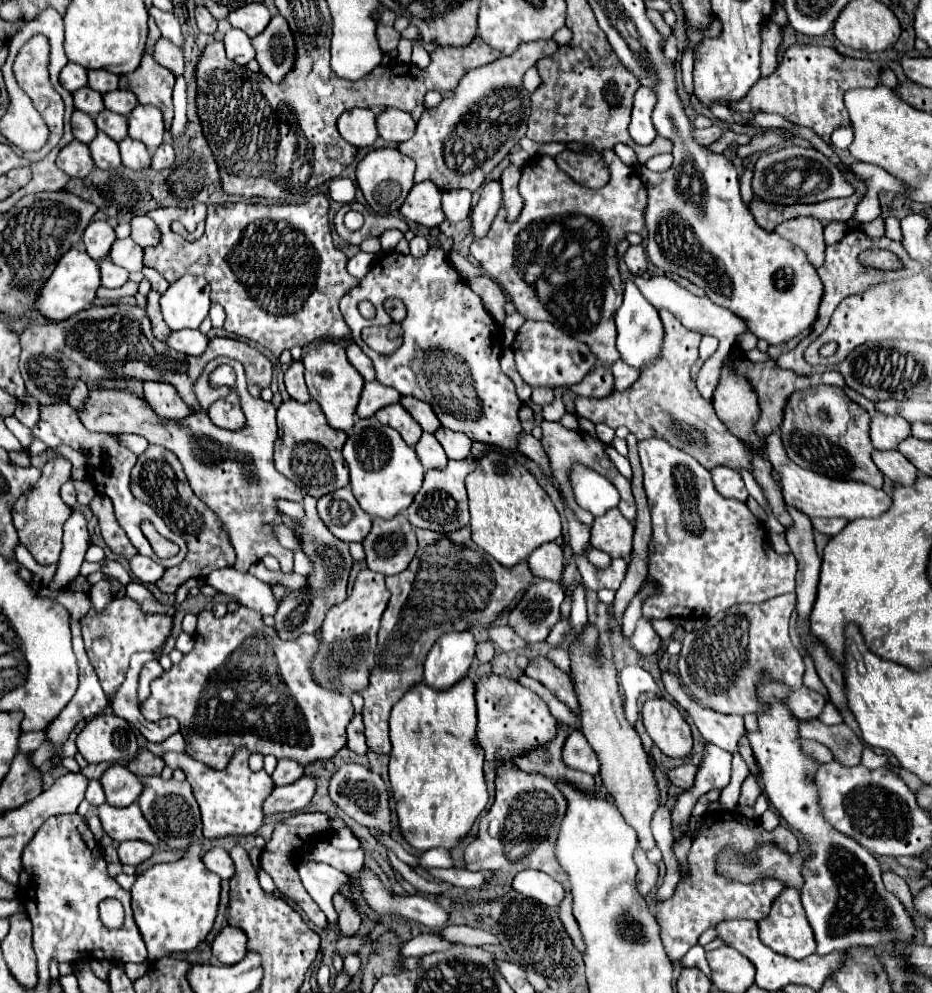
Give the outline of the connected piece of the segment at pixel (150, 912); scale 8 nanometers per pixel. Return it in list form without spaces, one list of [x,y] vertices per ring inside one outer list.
[[[197,845],[187,849],[185,859],[175,863],[157,863],[137,875],[131,889],[131,905],[151,961],[171,953],[187,953],[205,941],[217,915],[219,885],[221,879],[203,865],[201,849]]]

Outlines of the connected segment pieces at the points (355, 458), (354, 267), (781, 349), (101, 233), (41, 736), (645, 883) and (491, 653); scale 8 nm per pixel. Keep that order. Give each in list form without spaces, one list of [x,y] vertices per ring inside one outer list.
[[[375,417],[359,419],[353,425],[347,443],[343,445],[343,457],[349,465],[353,495],[361,509],[371,517],[393,519],[413,503],[413,497],[421,489],[425,469],[419,463],[417,453],[393,427],[379,423]]]
[[[360,251],[357,253],[357,255],[348,260],[347,270],[351,275],[361,280],[369,272],[370,269],[365,268],[365,264],[369,265],[374,260],[374,255],[365,254],[365,252]]]
[[[809,327],[809,329],[805,329],[801,335],[797,335],[795,339],[791,339],[791,341],[787,341],[787,343],[779,343],[779,345],[769,345],[769,349],[767,349],[767,353],[771,355],[771,359],[775,361],[781,353],[785,353],[785,351],[791,351],[791,349],[795,349],[797,345],[799,345],[799,341],[803,341],[809,333],[813,331],[813,327]]]
[[[91,221],[83,233],[87,253],[97,261],[101,261],[103,257],[109,255],[109,249],[115,243],[115,239],[117,239],[115,231],[107,221]]]
[[[47,729],[23,733],[21,741],[19,741],[19,749],[21,749],[21,753],[31,753],[31,751],[39,749],[45,743],[45,739],[47,739]]]
[[[635,849],[635,863],[639,867],[639,873],[637,873],[637,889],[645,897],[645,895],[649,895],[653,891],[653,887],[655,887],[655,883],[659,879],[659,869],[657,869],[657,865],[653,865],[647,859],[647,855],[645,855],[643,849]]]
[[[485,641],[485,643],[477,645],[477,659],[479,659],[479,663],[489,663],[493,657],[495,657],[495,647],[493,647],[491,641]]]

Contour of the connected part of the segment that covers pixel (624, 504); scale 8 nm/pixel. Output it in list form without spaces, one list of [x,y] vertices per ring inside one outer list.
[[[543,421],[543,423],[541,423],[541,429],[543,429],[543,441],[541,441],[541,443],[543,443],[545,451],[547,451],[549,457],[551,457],[554,477],[560,485],[568,507],[571,508],[579,521],[592,526],[594,516],[579,507],[575,501],[572,492],[573,489],[571,489],[571,483],[569,483],[569,471],[571,471],[571,467],[573,467],[575,463],[581,463],[581,465],[585,465],[585,467],[589,467],[589,469],[595,469],[599,475],[607,477],[607,479],[617,487],[617,491],[619,491],[619,495],[621,495],[621,505],[619,505],[621,513],[623,513],[627,519],[629,519],[629,517],[635,517],[635,501],[633,501],[633,493],[631,493],[631,483],[629,483],[611,463],[603,463],[603,461],[609,461],[609,457],[607,457],[607,453],[605,453],[605,445],[603,445],[599,439],[591,437],[591,435],[585,433],[585,431],[569,431],[569,429],[561,427],[561,423],[553,423],[553,421]]]

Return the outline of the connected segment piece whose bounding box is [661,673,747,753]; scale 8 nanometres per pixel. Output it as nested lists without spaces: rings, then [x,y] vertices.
[[[661,673],[665,691],[677,701],[679,707],[687,711],[687,715],[693,719],[701,735],[711,741],[717,747],[727,749],[729,753],[737,753],[737,741],[747,735],[743,717],[741,715],[723,715],[713,709],[701,707],[683,687],[677,673]]]

